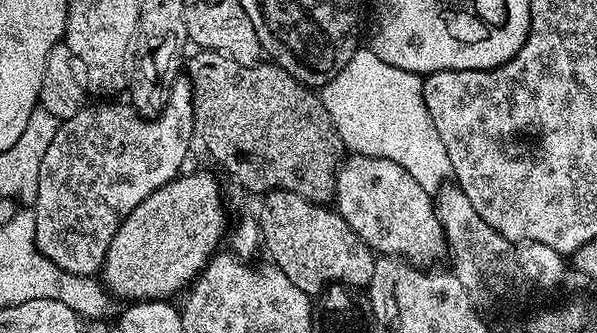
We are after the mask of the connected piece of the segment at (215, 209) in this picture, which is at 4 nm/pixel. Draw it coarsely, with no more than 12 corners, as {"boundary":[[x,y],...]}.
{"boundary":[[181,173],[122,221],[102,282],[167,300],[217,254],[224,203]]}

